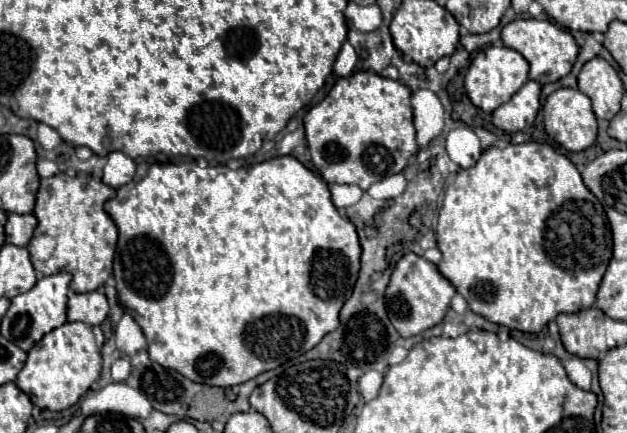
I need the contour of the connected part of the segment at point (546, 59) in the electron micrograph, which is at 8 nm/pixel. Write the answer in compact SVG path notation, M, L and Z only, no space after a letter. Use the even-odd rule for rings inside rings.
M534 18L514 20L502 28L502 42L506 48L520 52L528 60L530 80L534 80L542 86L564 78L572 70L572 64L578 58L578 44L576 44L574 36L568 30L556 26L548 20L534 20Z

